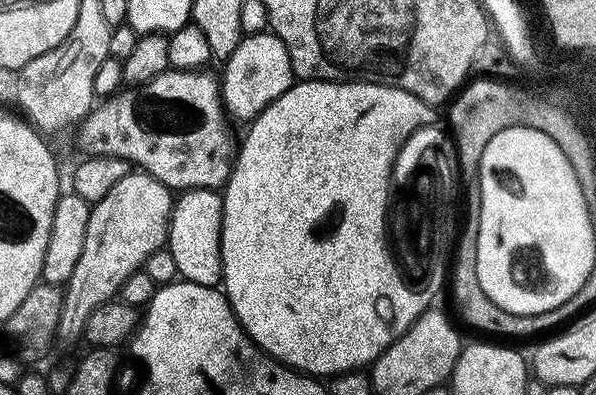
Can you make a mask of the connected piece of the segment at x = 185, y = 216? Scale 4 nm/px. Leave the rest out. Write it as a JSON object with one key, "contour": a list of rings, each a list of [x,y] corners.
{"contour":[[[191,189],[173,200],[168,252],[185,282],[212,287],[222,282],[222,195],[214,189]]]}

